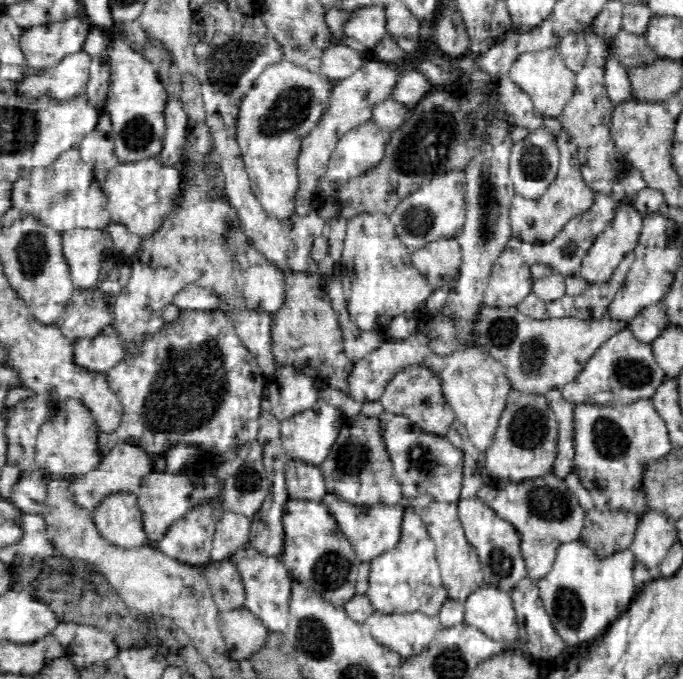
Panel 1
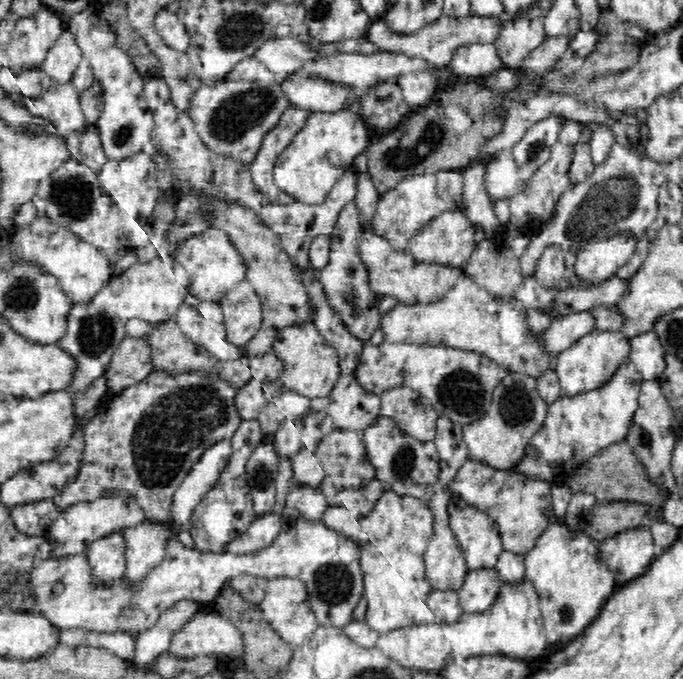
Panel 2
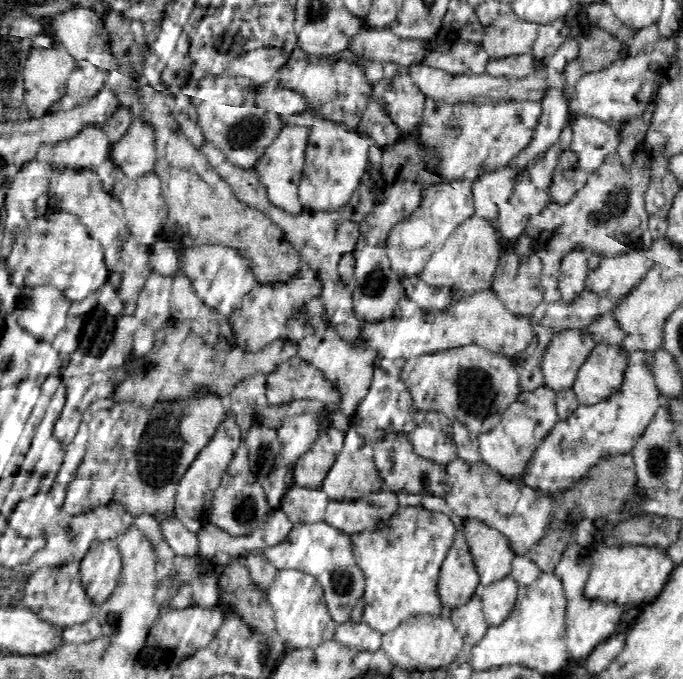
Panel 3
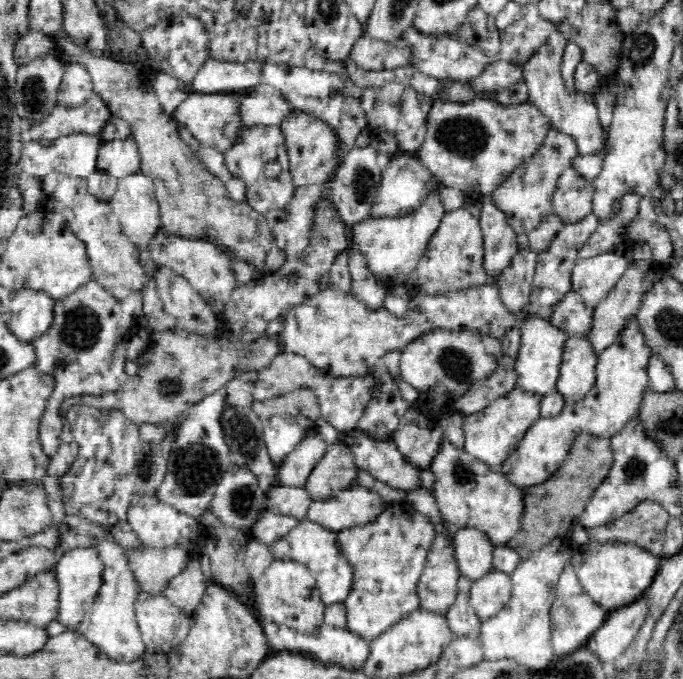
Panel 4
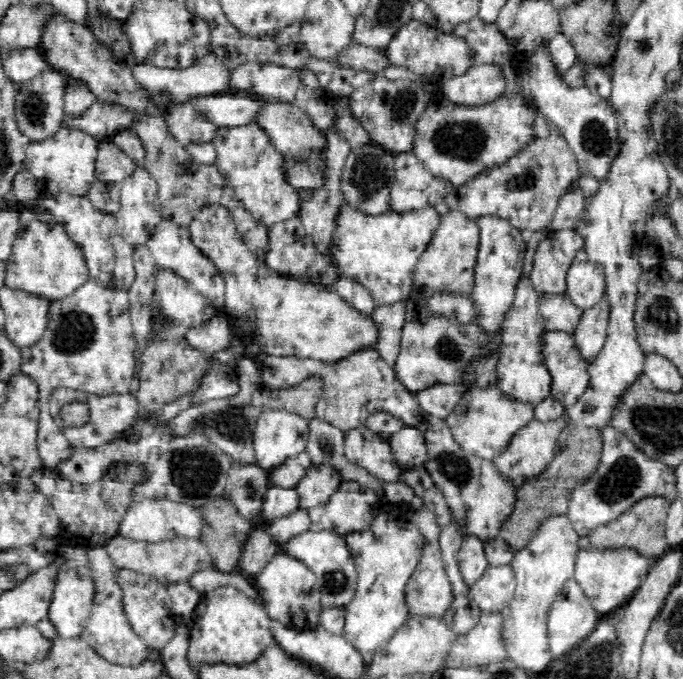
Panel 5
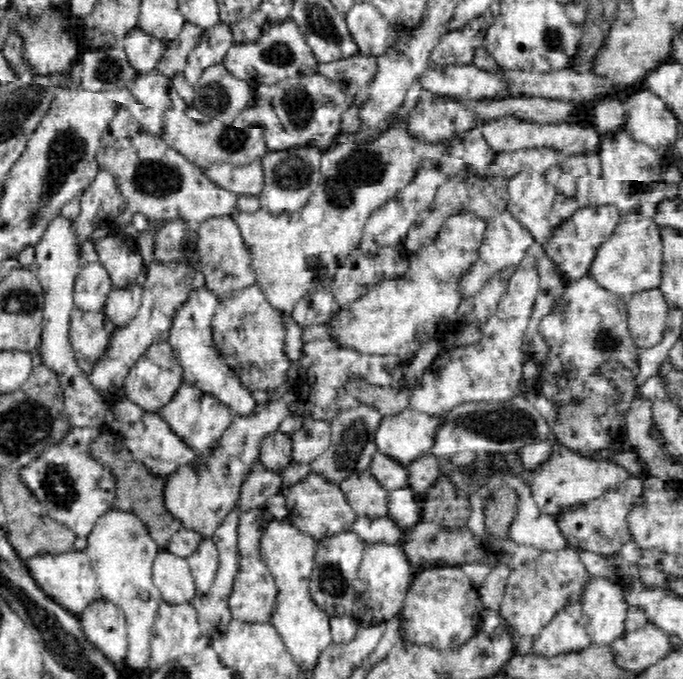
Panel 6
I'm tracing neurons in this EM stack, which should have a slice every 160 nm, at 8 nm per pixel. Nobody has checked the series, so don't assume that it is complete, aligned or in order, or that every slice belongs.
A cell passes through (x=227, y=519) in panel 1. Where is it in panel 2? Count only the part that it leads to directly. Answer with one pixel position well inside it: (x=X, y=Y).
(x=262, y=533)

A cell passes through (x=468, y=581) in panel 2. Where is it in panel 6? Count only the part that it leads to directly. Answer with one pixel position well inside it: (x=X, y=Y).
(x=170, y=574)

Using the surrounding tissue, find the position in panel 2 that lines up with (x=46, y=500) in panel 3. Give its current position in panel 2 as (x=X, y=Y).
(x=41, y=506)

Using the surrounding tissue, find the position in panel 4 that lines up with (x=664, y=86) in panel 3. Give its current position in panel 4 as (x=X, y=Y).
(x=676, y=90)

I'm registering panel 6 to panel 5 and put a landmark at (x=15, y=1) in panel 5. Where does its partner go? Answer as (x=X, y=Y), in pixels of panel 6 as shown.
(x=678, y=3)

